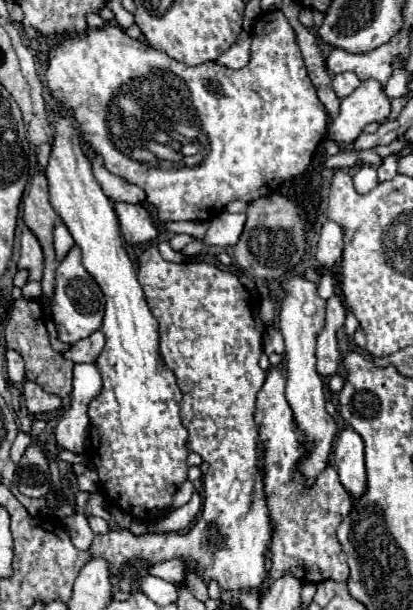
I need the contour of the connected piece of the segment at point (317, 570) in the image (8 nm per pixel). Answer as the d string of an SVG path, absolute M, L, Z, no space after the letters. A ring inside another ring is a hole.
M271 367L267 373L267 379L263 387L257 393L257 407L255 407L255 423L259 427L259 437L265 445L265 463L263 463L263 491L265 491L265 501L269 507L269 517L273 523L273 539L271 539L271 569L269 575L271 579L279 579L281 575L297 575L301 583L321 583L327 579L333 581L347 581L349 579L349 567L347 567L347 557L345 551L337 539L337 527L349 515L351 511L351 495L343 489L339 483L337 471L327 465L325 471L317 477L317 483L301 495L301 475L297 475L297 467L301 465L301 459L305 459L305 435L301 435L293 411L285 399L285 379L277 367Z

